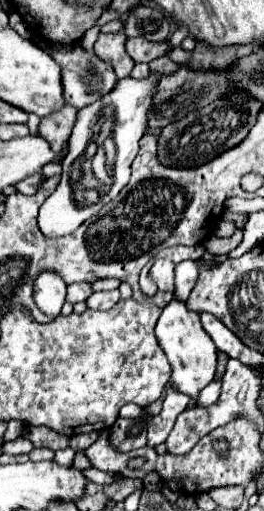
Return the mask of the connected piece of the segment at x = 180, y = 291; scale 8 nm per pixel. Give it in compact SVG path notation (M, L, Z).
M182 261L175 267L175 295L178 301L186 301L196 279L199 270L194 261Z

